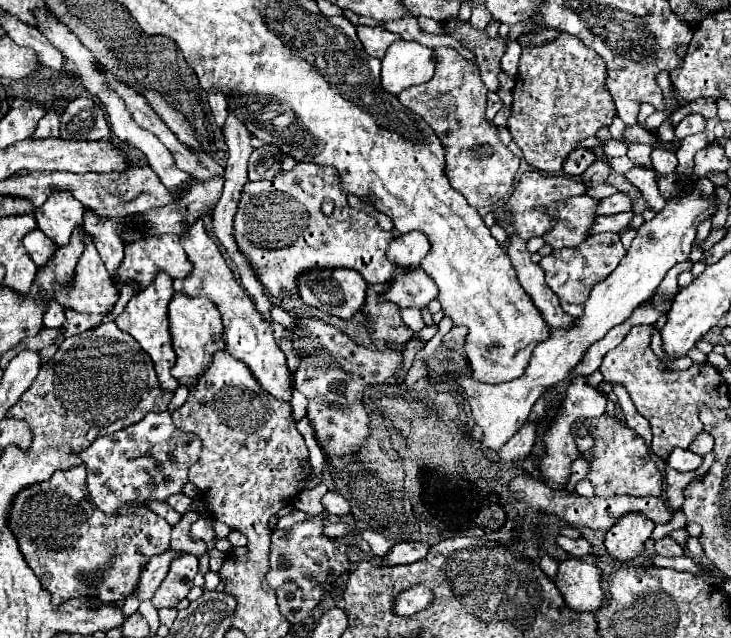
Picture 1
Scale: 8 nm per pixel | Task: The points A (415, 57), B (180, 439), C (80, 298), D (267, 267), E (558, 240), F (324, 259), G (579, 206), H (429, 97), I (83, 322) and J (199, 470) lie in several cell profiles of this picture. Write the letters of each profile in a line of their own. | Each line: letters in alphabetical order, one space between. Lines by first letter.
A
B
C
D F
E G
H
I
J

